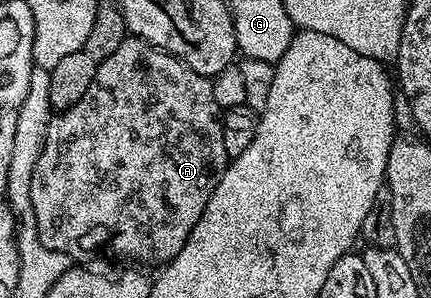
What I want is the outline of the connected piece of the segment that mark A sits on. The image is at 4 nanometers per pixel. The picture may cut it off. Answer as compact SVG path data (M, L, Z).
M127 37L121 42L119 49L115 49L115 53L111 53L111 57L107 57L107 61L99 65L91 85L87 85L87 93L83 93L77 103L54 115L57 116L50 121L49 128L44 128L39 161L35 165L35 173L31 173L31 209L37 226L37 240L61 257L85 255L104 243L109 243L115 254L122 255L125 259L138 259L141 263L164 265L176 257L179 249L183 249L191 229L195 229L195 225L203 217L207 201L211 201L211 193L215 193L215 185L219 185L221 174L230 162L228 153L223 149L221 115L213 99L212 82L206 76L192 71L177 56L160 51L144 39Z

